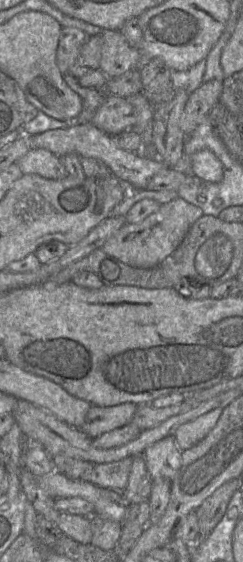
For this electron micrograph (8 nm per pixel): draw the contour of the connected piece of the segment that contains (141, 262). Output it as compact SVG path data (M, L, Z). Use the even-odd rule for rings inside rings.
M180 197L162 204L158 211L135 224L125 224L101 247L109 256L137 268L149 269L159 265L181 244L192 225L203 215L201 208Z

